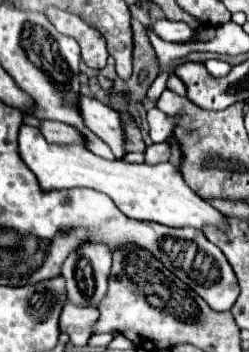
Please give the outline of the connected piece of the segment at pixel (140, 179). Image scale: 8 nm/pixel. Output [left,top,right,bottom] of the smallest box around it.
[19,124,229,230]

